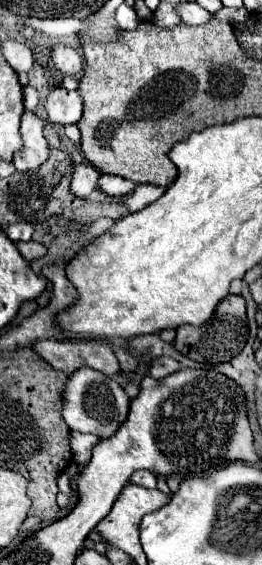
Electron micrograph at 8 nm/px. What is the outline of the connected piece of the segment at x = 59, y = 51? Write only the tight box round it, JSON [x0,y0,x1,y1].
[51,42,83,76]

